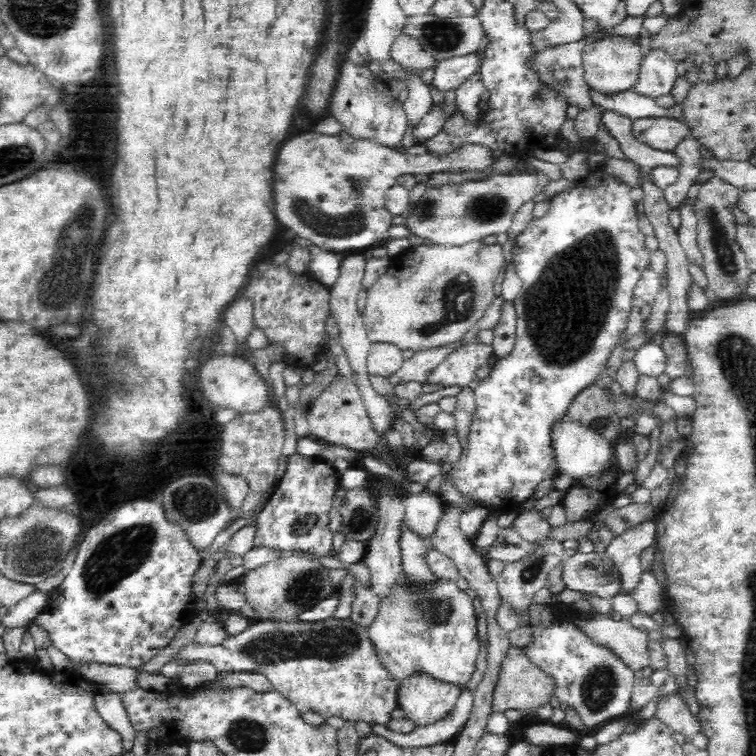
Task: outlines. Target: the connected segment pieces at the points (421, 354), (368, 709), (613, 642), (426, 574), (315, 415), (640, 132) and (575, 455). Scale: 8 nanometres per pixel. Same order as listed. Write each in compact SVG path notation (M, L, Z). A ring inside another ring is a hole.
M464 339L445 344L436 348L427 348L426 350L417 350L412 354L412 358L405 360L398 372L388 377L390 384L404 383L406 381L416 380L425 384L426 373L435 366L438 366L449 354L456 352L461 346L464 346Z
M334 617L314 623L255 620L244 632L228 635L218 646L188 642L174 654L173 660L175 664L184 667L197 661L208 661L218 672L260 672L270 679L274 690L281 692L282 696L296 706L300 714L312 710L324 720L338 716L354 723L363 720L369 724L374 722L386 726L391 720L389 714L397 708L398 684L380 666L367 633L367 628L355 624L352 620L338 620Z
M576 611L576 620L583 630L596 639L614 649L614 653L633 671L642 670L650 664L648 652L648 635L634 629L630 623L617 620L610 614L597 614L594 617Z
M403 523L401 541L402 570L408 580L416 581L416 583L424 581L424 584L434 580L431 569L428 568L428 564L424 563L424 559L422 559L424 550L428 550L429 546L429 542L420 540L415 534L408 531Z
M336 375L314 399L306 415L310 436L323 444L338 444L357 452L370 451L375 447L377 438L358 387L346 376Z
M639 118L633 120L632 136L644 145L657 150L674 152L676 144L690 134L686 123L673 118Z
M568 416L557 418L550 427L551 449L554 453L558 472L574 478L595 473L600 467L607 463L608 457L614 451L614 443L605 439L601 433L592 429L592 426L572 420Z

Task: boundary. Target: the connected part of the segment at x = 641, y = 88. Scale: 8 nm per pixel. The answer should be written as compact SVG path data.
M648 52L634 90L650 98L668 96L678 78L677 65L663 52Z

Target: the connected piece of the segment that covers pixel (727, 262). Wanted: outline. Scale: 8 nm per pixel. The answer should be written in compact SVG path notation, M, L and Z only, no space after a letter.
M712 175L705 183L700 184L693 205L693 211L697 216L696 242L704 258L705 276L708 286L722 302L744 296L743 288L748 284L748 278L752 274L737 239L738 222L734 215L734 206L741 191L722 177Z

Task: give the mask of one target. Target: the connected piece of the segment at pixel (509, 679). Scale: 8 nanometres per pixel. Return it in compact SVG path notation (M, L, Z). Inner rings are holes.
M510 647L502 661L498 682L493 692L492 711L527 710L535 712L550 702L554 687L551 678L536 668L519 647Z

